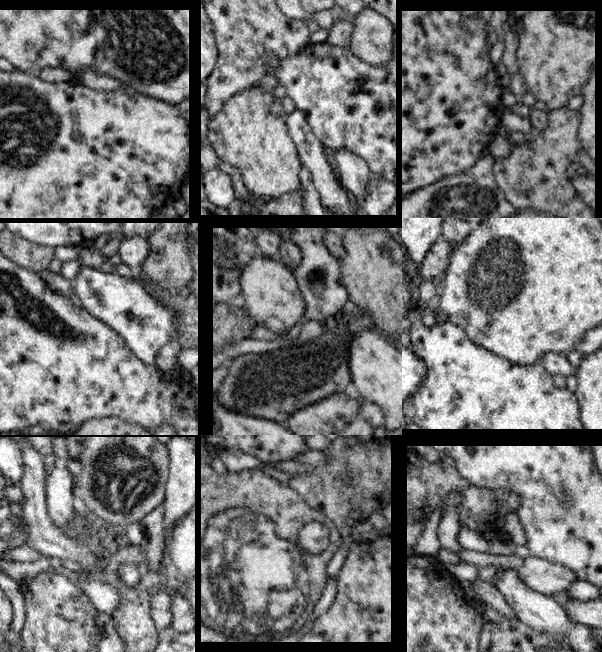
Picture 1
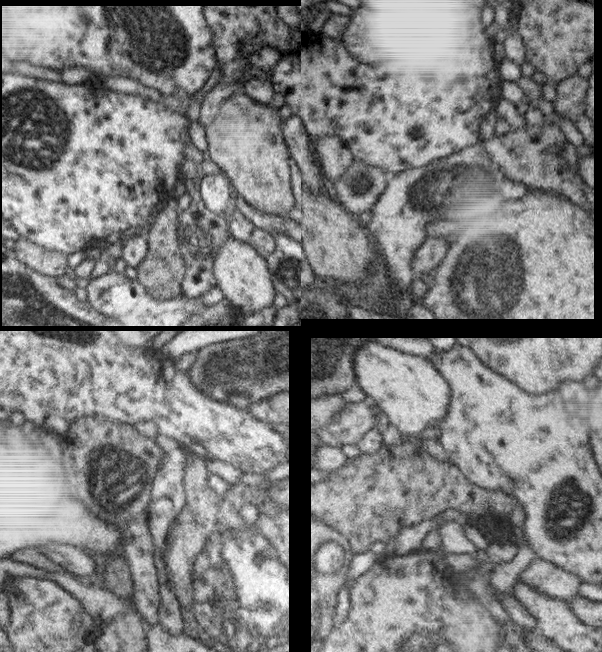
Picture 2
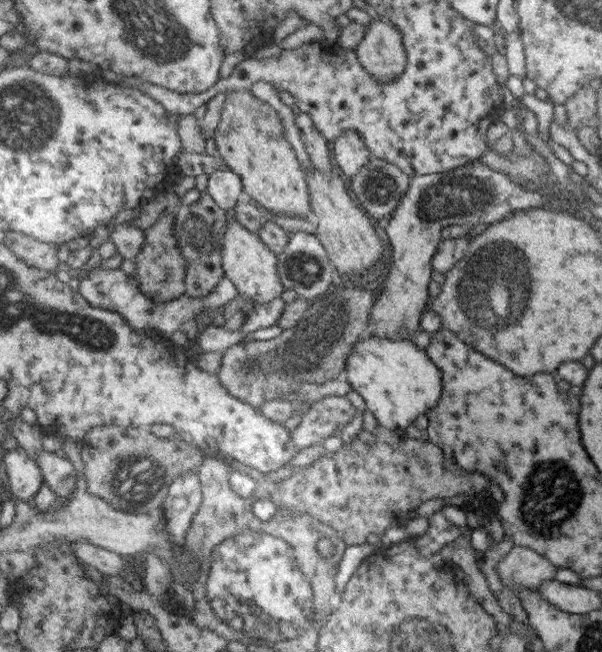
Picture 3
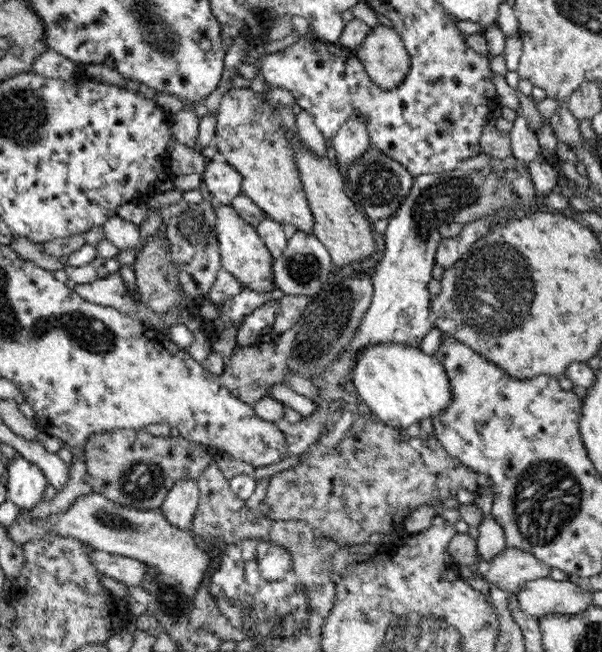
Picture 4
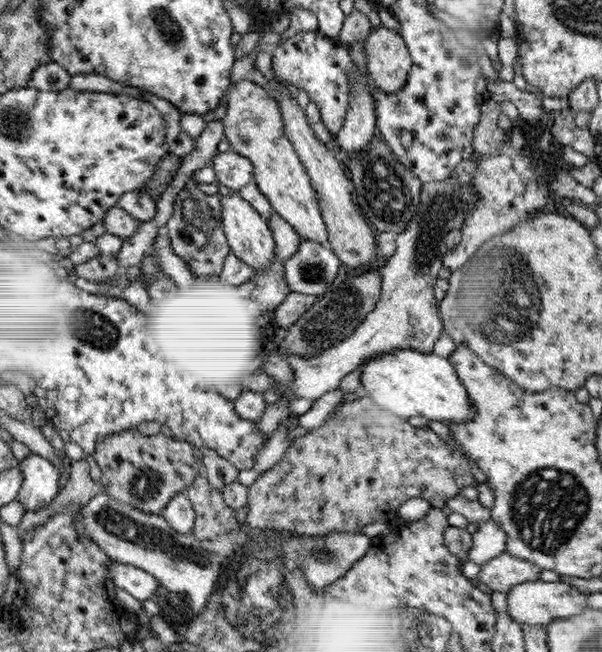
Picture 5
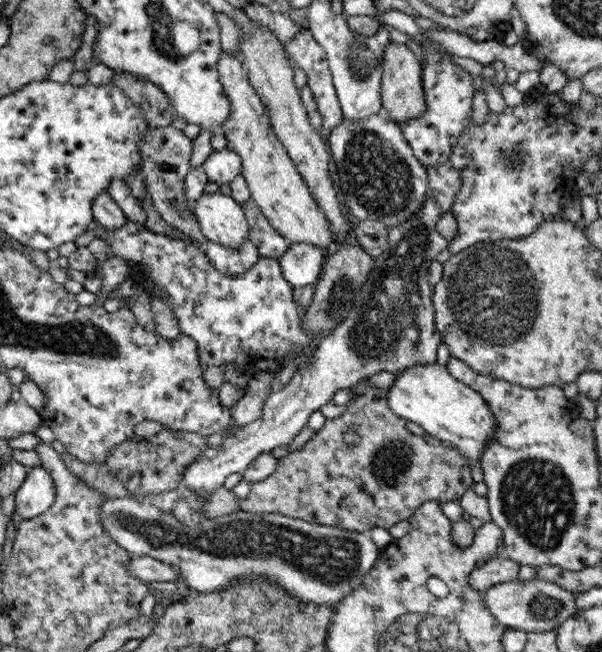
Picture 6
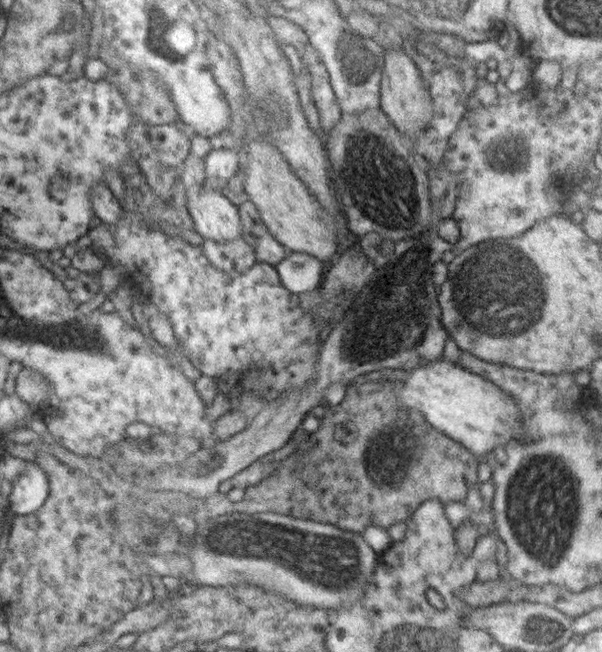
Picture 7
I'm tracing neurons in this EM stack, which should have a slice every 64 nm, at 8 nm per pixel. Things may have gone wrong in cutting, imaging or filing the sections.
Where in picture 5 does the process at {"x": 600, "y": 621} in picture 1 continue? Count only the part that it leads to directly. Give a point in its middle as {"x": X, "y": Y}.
{"x": 533, "y": 604}

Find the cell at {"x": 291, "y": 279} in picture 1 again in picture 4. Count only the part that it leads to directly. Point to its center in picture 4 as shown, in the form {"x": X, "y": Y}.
{"x": 242, "y": 254}

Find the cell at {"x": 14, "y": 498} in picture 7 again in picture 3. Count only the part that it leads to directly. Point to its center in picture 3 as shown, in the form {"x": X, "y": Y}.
{"x": 25, "y": 477}

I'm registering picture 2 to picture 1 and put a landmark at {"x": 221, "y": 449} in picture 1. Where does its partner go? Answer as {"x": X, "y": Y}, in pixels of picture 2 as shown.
{"x": 212, "y": 460}

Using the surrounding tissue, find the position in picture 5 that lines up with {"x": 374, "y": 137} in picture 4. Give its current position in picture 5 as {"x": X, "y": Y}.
{"x": 377, "y": 140}

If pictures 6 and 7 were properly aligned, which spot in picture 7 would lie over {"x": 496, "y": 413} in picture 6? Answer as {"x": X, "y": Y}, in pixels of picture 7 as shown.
{"x": 507, "y": 401}

